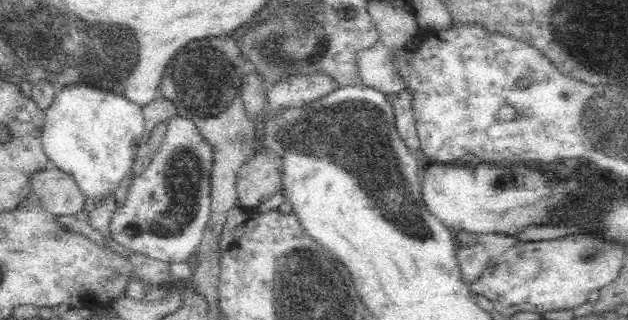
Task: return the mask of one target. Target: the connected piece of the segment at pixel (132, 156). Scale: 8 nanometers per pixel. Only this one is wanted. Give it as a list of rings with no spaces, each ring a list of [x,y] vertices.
[[[70,82],[66,84],[64,88],[57,87],[57,91],[54,94],[53,102],[45,109],[45,121],[41,132],[41,143],[43,146],[43,151],[48,155],[52,164],[58,167],[60,170],[71,174],[76,182],[80,185],[83,193],[86,194],[92,204],[99,202],[102,196],[108,192],[108,190],[114,190],[119,186],[119,182],[127,174],[127,172],[132,168],[133,163],[137,157],[137,143],[144,139],[146,135],[145,130],[145,118],[142,111],[142,106],[132,103],[130,98],[124,96],[123,94],[118,94],[114,90],[109,88],[104,88],[102,86],[94,86],[93,84],[86,84],[86,82]]]

